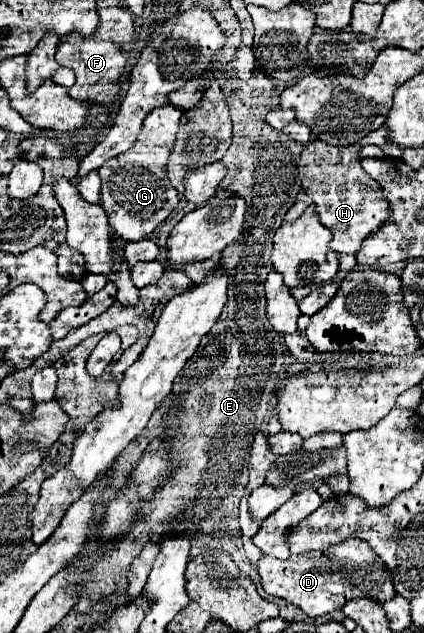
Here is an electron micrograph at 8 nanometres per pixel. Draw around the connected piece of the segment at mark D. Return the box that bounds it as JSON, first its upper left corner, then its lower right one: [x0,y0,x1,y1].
[257,537,395,617]

